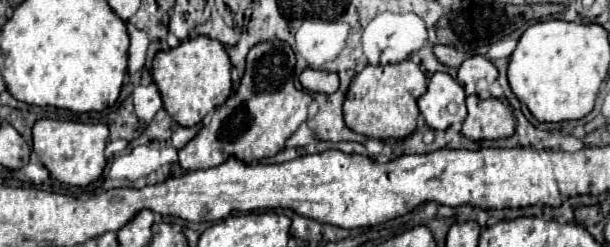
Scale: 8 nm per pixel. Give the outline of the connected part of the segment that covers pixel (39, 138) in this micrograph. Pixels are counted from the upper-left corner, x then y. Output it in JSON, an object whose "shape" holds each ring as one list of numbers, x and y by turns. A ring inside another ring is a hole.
{"shape":[[40,119,34,125,34,153,44,163,54,179,66,185,86,187,102,175,106,165,104,147,108,143,108,127,104,123,86,125,79,121,56,121]]}

